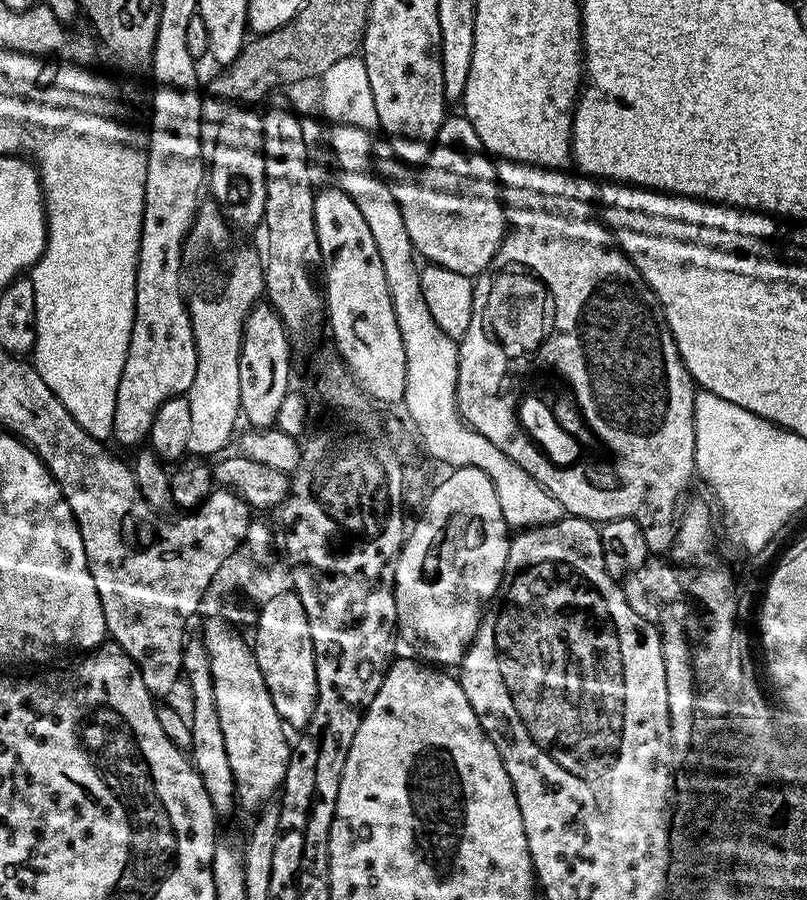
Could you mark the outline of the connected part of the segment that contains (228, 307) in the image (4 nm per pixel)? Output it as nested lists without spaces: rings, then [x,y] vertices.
[[[204,202],[196,209],[192,228],[184,240],[184,271],[186,281],[186,303],[192,333],[196,339],[196,377],[191,390],[186,394],[190,406],[190,430],[192,437],[188,452],[196,458],[215,457],[223,453],[232,440],[236,419],[241,419],[238,366],[240,365],[240,343],[244,337],[244,323],[250,310],[264,296],[264,266],[259,251],[252,248],[232,248],[232,233],[223,211],[215,203]]]

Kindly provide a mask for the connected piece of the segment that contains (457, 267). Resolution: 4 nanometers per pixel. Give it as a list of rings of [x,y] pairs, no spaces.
[[[437,143],[428,161],[419,169],[420,176],[412,176],[401,184],[391,185],[394,198],[402,210],[402,222],[406,222],[406,234],[421,257],[429,265],[445,267],[456,274],[476,278],[492,263],[496,252],[504,242],[506,212],[495,200],[497,185],[493,183],[494,164],[483,151],[463,152],[452,144]]]

